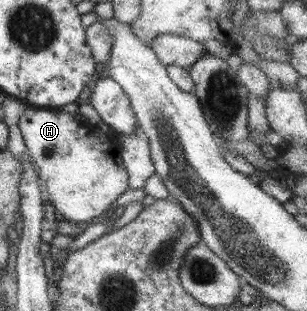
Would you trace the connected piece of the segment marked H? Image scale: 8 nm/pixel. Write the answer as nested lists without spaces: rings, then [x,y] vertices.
[[[27,106],[17,122],[26,154],[38,167],[42,191],[51,201],[58,218],[70,223],[106,219],[112,202],[128,189],[128,177],[119,155],[115,135],[104,135],[93,125],[76,121],[60,108]]]

